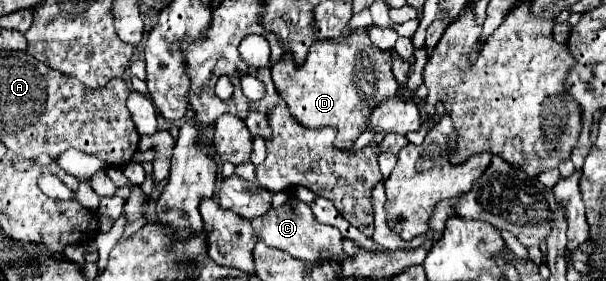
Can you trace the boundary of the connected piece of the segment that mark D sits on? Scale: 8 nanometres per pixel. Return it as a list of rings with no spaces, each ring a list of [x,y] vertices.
[[[361,28],[361,30],[353,30],[347,38],[341,38],[341,42],[317,40],[309,48],[309,56],[307,56],[305,64],[301,64],[301,66],[295,64],[291,52],[285,52],[283,58],[271,66],[271,76],[273,76],[279,96],[287,102],[291,114],[301,124],[305,124],[307,128],[335,126],[337,128],[337,138],[335,138],[337,148],[351,148],[355,144],[357,136],[369,126],[369,116],[371,116],[373,108],[377,104],[381,104],[381,100],[393,98],[397,94],[399,84],[391,72],[391,66],[393,66],[393,50],[377,48],[369,40],[367,28]]]

